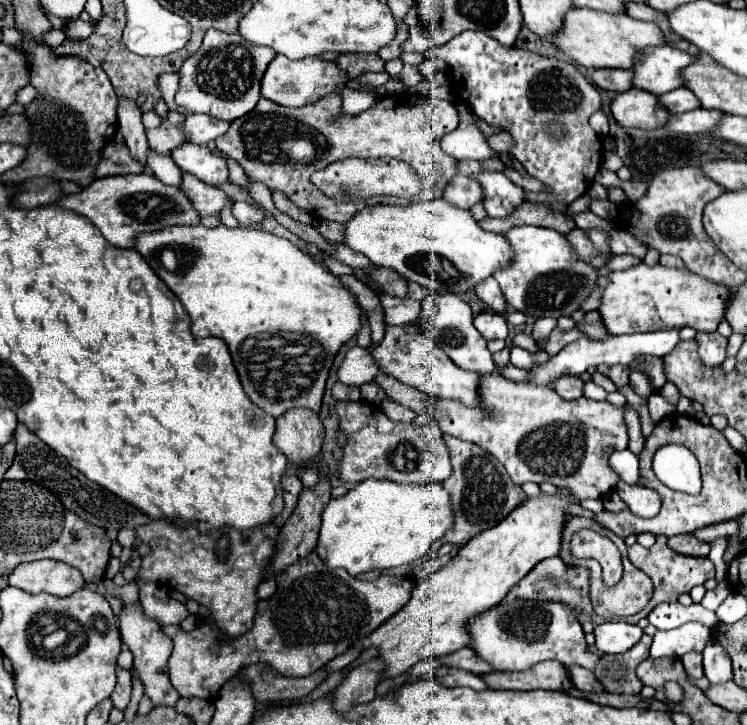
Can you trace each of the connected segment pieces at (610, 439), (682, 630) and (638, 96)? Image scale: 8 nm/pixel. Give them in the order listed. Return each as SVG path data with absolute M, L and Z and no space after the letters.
M498 370L492 374L480 376L480 406L470 408L462 404L460 400L444 400L444 398L430 398L430 404L434 406L432 418L434 424L442 430L442 434L456 436L460 440L468 440L496 456L506 472L512 476L516 484L524 482L552 482L554 486L566 486L572 490L572 494L578 500L584 498L602 498L608 494L616 482L616 472L602 462L602 454L608 446L614 446L616 450L624 450L628 446L628 434L624 426L624 408L612 408L606 400L562 400L550 386L536 386L528 382L512 382L504 378Z
M688 622L674 630L656 632L652 648L650 648L650 656L660 658L660 656L668 654L668 656L680 658L682 654L686 654L690 650L702 652L708 636L712 636L712 630L698 622Z
M638 88L618 94L610 102L610 112L620 126L644 130L664 126L664 120L668 120L670 116L668 112L664 112L664 108L660 108L660 104L656 104L656 96Z

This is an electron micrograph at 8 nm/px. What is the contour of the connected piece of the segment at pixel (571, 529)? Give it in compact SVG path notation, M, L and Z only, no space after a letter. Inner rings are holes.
M574 516L572 520L568 520L568 522L566 522L566 532L564 532L566 540L568 540L568 536L572 536L572 534L576 534L576 532L584 530L584 528L598 530L600 526L598 526L594 520L590 520L590 518L578 518L578 516Z

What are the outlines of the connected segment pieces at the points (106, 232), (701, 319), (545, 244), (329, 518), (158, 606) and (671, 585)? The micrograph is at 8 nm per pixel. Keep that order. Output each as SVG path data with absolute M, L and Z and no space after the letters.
M152 172L96 178L82 192L64 194L54 204L88 218L102 232L106 242L116 248L132 248L134 236L138 232L154 232L166 226L200 222L200 216L196 216L196 210L192 208L192 204L188 204L184 192L160 184L160 180L152 176Z
M638 264L622 272L610 272L602 288L600 316L608 334L636 334L654 330L680 330L690 326L698 332L714 332L724 318L730 288L720 288L688 270L666 268L662 264Z
M524 226L512 228L504 234L504 238L512 246L512 264L494 272L494 278L500 284L508 306L524 312L532 320L544 316L570 316L580 308L582 300L594 288L598 276L594 268L588 268L588 264L580 264L576 256L572 256L572 248L568 248L568 242L562 234L552 232L550 228Z
M364 480L342 498L332 498L322 512L318 554L328 568L346 568L352 576L422 560L434 540L454 524L450 492L438 484L398 484L392 480Z
M152 582L140 586L140 606L150 620L162 626L180 624L188 616L188 610L184 604L170 600L166 590L162 590L158 584L152 584Z
M658 536L658 538L656 538L656 544L654 544L652 548L648 548L648 550L646 550L644 546L640 546L640 544L630 546L630 548L628 548L628 558L630 558L630 562L632 562L636 568L640 568L642 572L646 572L646 574L650 576L652 584L654 584L654 594L652 594L648 606L646 606L640 614L629 616L628 623L630 624L638 624L638 620L646 618L646 616L654 610L654 606L658 606L660 602L674 602L680 594L686 594L686 592L690 592L694 586L704 584L706 580L714 578L714 564L712 564L708 558L694 558L694 556L682 556L682 554L678 554L678 552L674 552L672 548L668 548L664 536Z

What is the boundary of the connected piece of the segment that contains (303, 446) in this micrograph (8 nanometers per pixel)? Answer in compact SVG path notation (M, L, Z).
M290 408L276 418L274 440L294 466L310 466L314 456L320 452L324 426L320 426L316 412L308 408Z

